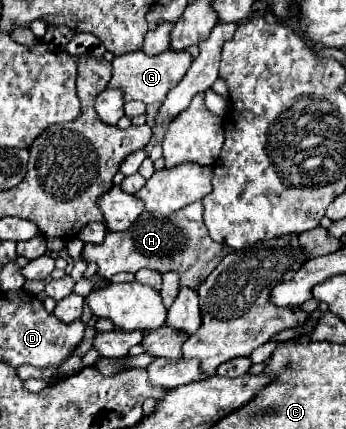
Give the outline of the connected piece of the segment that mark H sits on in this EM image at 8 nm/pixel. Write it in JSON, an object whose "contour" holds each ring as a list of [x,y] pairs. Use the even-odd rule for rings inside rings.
{"contour":[[[193,202],[191,208],[191,222],[179,222],[173,218],[153,216],[143,212],[141,218],[125,232],[107,232],[101,244],[85,244],[81,256],[85,262],[97,264],[97,274],[103,280],[109,280],[117,272],[137,272],[141,268],[157,270],[157,272],[177,272],[181,276],[181,286],[197,288],[201,280],[205,280],[215,266],[233,252],[225,244],[217,244],[209,238],[209,232],[203,224],[203,204]]]}

